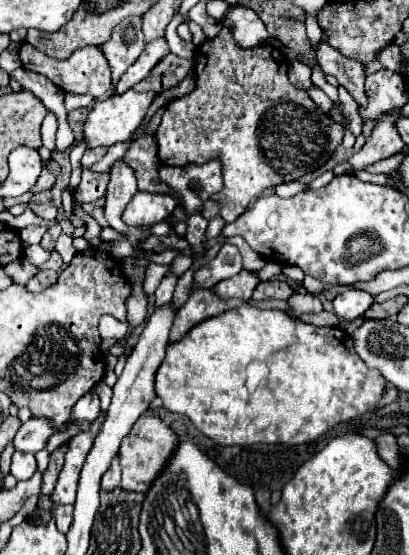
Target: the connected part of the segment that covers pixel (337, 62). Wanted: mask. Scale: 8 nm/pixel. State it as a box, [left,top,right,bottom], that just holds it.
[317,32,369,106]

